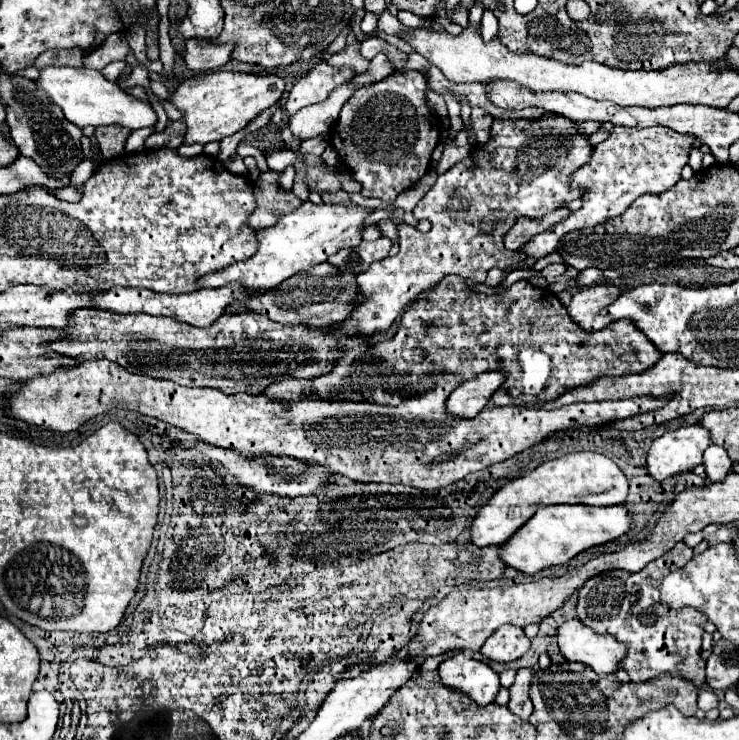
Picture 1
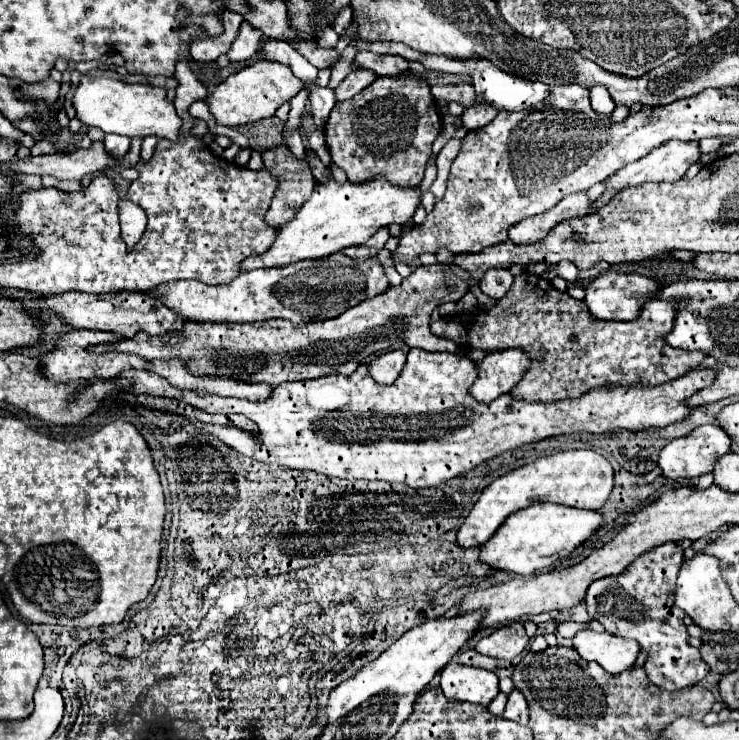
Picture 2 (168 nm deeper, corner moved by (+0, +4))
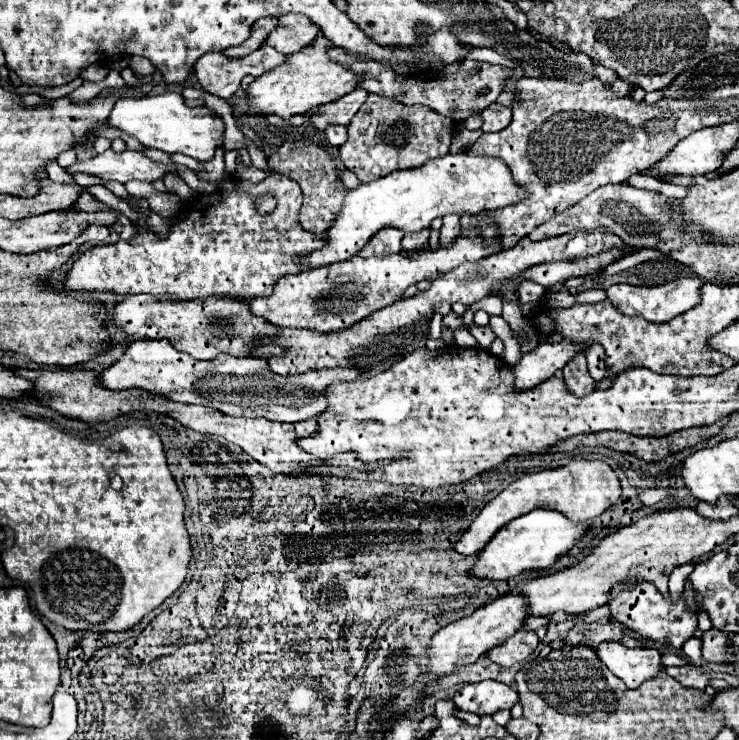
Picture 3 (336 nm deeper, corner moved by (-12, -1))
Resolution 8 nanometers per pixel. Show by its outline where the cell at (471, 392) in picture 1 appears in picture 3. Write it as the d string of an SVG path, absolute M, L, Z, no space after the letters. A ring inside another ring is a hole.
M570 341L562 343L538 343L532 351L524 353L516 365L510 365L510 371L514 375L514 393L528 391L548 377L554 375L556 369L562 369L572 355L576 355L576 349L580 345L572 345Z

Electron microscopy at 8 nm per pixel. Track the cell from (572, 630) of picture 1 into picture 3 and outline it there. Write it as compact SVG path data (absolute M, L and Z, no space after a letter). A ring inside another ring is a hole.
M600 643L596 655L616 677L626 683L626 687L632 689L640 687L662 669L660 651L654 647L630 649L622 643Z

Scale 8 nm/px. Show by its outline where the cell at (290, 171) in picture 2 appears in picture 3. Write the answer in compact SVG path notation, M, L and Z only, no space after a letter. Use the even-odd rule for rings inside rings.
M286 141L282 147L278 147L278 151L274 155L268 157L268 167L270 167L270 171L284 173L286 177L294 179L300 185L300 189L304 193L304 205L298 215L300 225L302 225L302 229L306 229L314 235L322 235L324 229L328 229L328 225L332 223L332 217L336 217L336 209L340 209L340 203L342 203L342 193L340 193L340 189L336 189L338 171L336 171L332 157L316 143Z

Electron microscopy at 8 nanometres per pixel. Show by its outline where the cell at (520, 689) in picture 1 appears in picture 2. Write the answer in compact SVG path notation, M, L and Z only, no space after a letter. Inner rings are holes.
M514 690L508 696L506 710L502 712L502 718L504 720L514 720L518 724L528 724L528 704L526 704L524 696L518 690Z

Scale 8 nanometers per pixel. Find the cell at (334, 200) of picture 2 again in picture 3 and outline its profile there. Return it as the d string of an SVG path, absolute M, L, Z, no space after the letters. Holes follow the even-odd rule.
M448 153L448 157L438 157L430 165L420 169L396 171L370 183L360 183L356 189L344 189L344 205L340 207L332 227L324 231L324 247L306 255L298 255L296 261L310 267L322 267L336 261L350 259L360 253L360 249L384 227L396 227L400 231L422 231L428 229L432 219L444 217L448 213L480 213L488 209L498 209L520 201L524 193L512 181L506 165L496 159L472 157L472 153Z

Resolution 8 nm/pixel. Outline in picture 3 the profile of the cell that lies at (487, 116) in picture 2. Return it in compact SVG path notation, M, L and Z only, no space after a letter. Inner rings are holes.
M490 105L482 111L482 131L500 131L504 129L510 121L512 121L512 109L510 107L502 107L502 105Z

